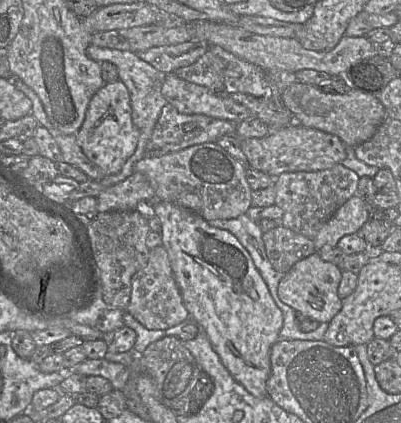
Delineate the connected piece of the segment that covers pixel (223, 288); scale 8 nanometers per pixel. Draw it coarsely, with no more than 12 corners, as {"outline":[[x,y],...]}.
{"outline":[[154,209],[190,316],[268,396],[283,313],[231,232]]}

